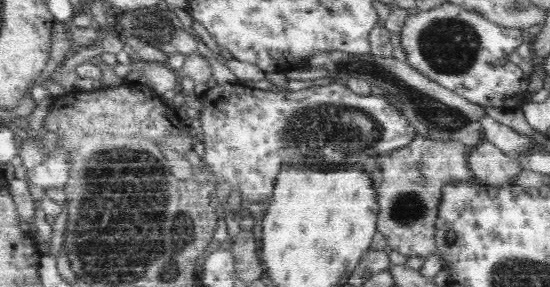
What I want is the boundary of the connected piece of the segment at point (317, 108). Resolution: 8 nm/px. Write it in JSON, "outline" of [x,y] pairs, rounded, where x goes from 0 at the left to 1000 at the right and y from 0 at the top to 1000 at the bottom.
{"outline":[[[622,286],[596,293],[596,300],[571,300],[549,321],[502,328],[502,317],[465,314],[407,293],[362,334],[371,362],[364,387],[362,422],[371,456],[371,564],[382,592],[407,620],[422,662],[433,662],[440,697],[469,704],[495,683],[502,613],[516,571],[542,571],[564,578],[578,592],[611,592],[618,578],[640,578],[658,568],[673,544],[687,547],[704,530],[745,502],[756,456],[745,436],[749,415],[705,355],[696,317],[682,314],[671,331],[653,331],[640,321]]]}

